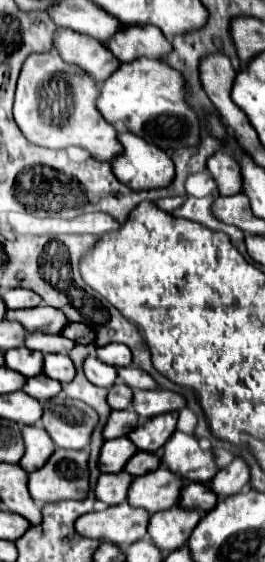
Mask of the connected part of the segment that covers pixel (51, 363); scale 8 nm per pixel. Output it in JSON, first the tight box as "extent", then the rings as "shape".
{"extent":[44,355,74,383],"shape":[[[44,355],[44,373],[60,383],[68,383],[74,377],[74,365],[68,355]]]}

